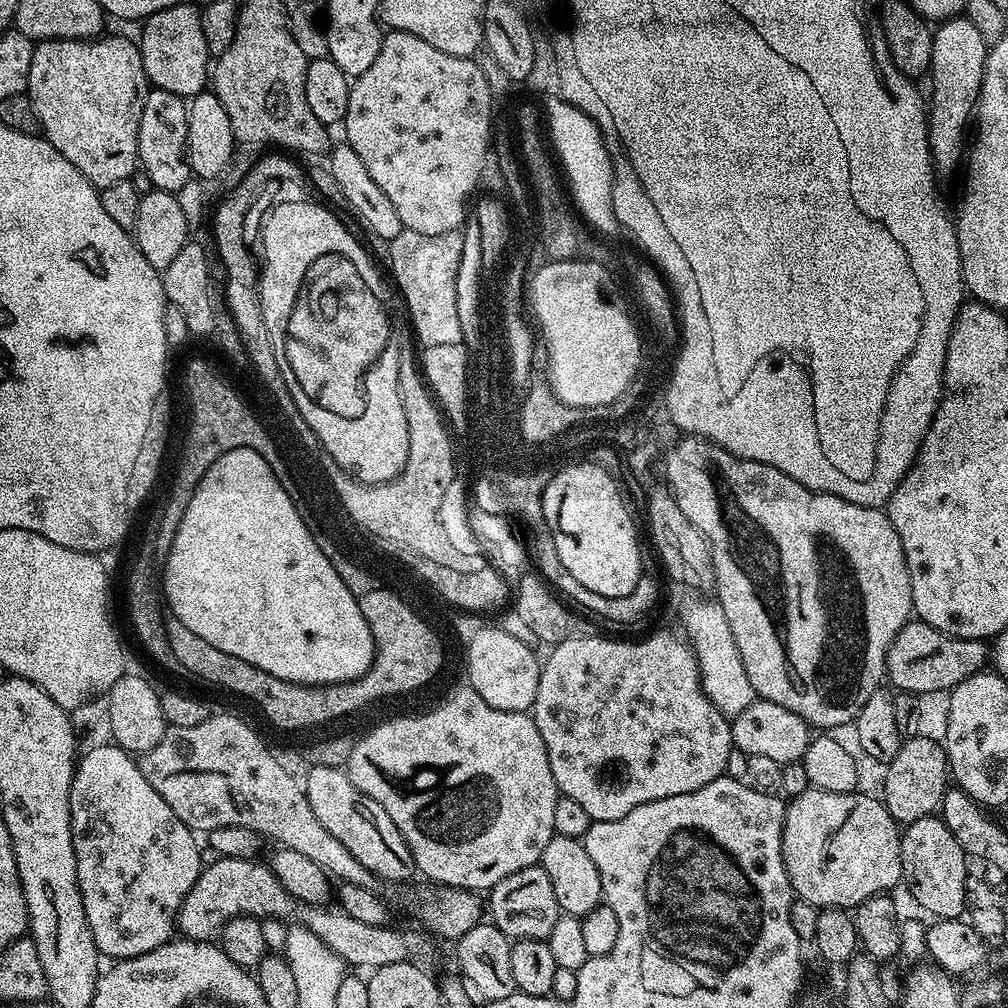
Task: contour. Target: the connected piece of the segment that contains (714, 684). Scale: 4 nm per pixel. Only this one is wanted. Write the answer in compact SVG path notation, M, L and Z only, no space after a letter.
M692 599L696 600L690 601L681 610L680 620L684 623L683 635L688 643L693 646L692 653L695 654L696 661L698 662L700 685L704 688L706 698L710 698L710 702L714 706L718 706L718 710L723 716L731 718L742 714L742 710L746 710L746 706L750 706L752 701L757 699L757 695L754 686L750 686L750 678L746 678L746 666L742 666L742 654L738 654L738 646L734 642L734 634L730 630L730 622L726 622L726 614L722 610L722 606L715 599Z

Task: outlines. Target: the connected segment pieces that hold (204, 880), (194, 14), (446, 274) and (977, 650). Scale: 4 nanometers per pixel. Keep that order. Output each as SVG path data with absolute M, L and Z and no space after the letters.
M238 858L213 859L213 864L203 869L194 882L190 894L182 902L176 916L178 932L190 940L207 940L219 937L224 924L235 916L272 917L287 921L298 909L298 901L278 882L267 863L259 864L259 859L239 860Z
M182 2L178 6L158 10L143 21L144 29L141 30L140 36L138 35L138 47L144 73L148 75L152 88L170 90L170 94L185 98L205 91L210 80L210 53L206 38L202 34L202 20L199 7Z
M405 228L387 245L388 256L392 259L391 279L403 296L407 315L412 315L411 331L423 347L449 345L464 339L462 322L458 322L456 289L463 242L464 233L460 230L446 234L418 234Z
M912 618L902 626L902 630L898 630L890 646L886 676L889 681L892 679L891 687L901 692L951 692L958 682L970 678L976 672L985 671L989 660L990 648L985 641L957 640L955 636L947 636L919 618Z

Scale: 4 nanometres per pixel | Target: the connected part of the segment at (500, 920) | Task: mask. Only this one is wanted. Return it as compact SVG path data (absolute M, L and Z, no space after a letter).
M539 866L518 870L518 874L502 878L502 882L498 882L487 893L486 908L492 911L491 923L513 941L547 940L550 930L554 930L554 922L558 922L562 915L558 898L554 898L550 874L546 874L546 870Z

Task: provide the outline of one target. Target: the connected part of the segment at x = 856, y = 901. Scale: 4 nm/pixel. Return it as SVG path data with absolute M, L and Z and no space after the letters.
M809 787L802 794L791 797L784 809L784 825L782 826L782 858L786 866L786 874L792 883L793 893L799 899L810 902L817 910L822 908L842 908L855 910L859 904L866 902L866 898L891 893L892 887L901 883L904 871L902 870L902 858L900 857L900 833L898 821L888 813L888 809L877 798L864 796L859 790L855 792L843 792L834 794L821 788Z

